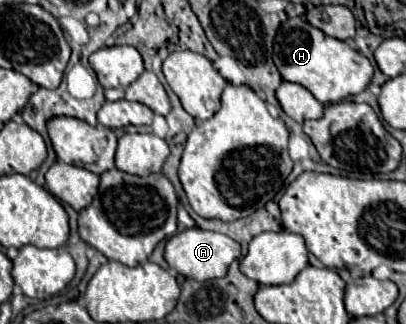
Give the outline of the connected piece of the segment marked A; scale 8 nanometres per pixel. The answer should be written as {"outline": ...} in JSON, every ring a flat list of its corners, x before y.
{"outline":[[191,227,181,233,175,233,165,245,165,261,169,263,169,267,195,281,211,281,211,279,225,277,227,267,237,257,241,257,241,247,237,241,233,241,223,233,203,231,199,227]]}

